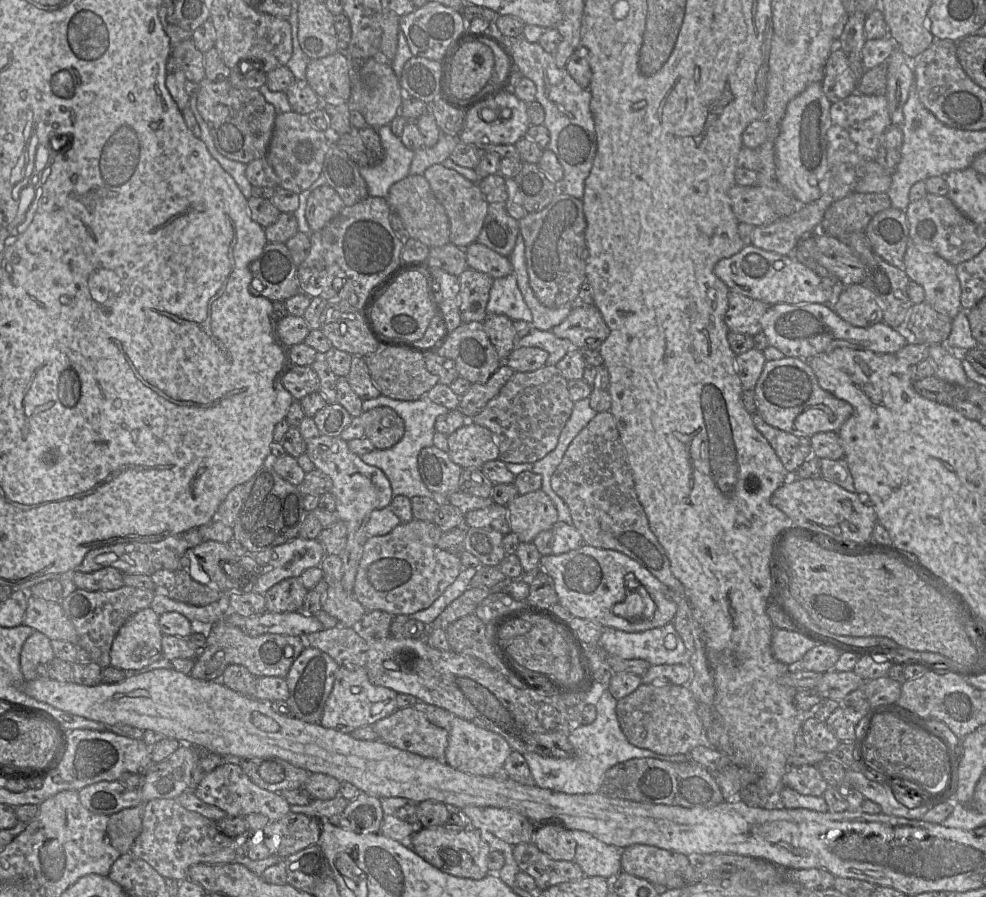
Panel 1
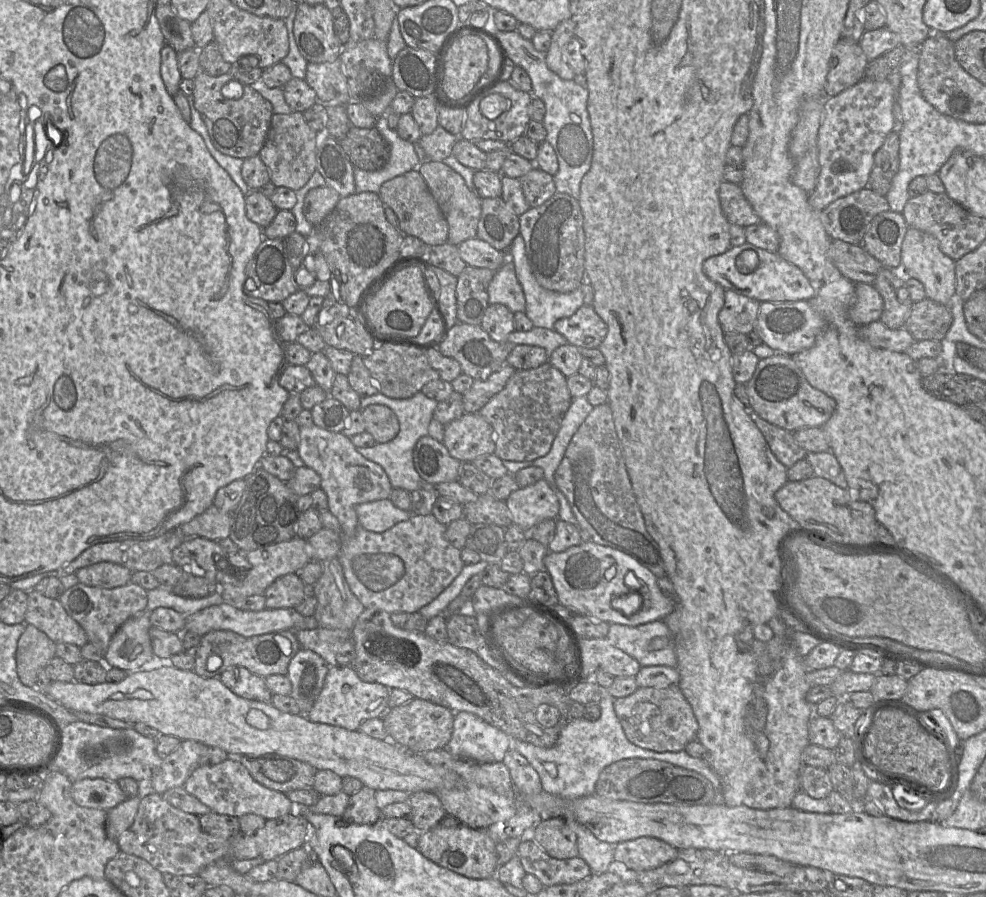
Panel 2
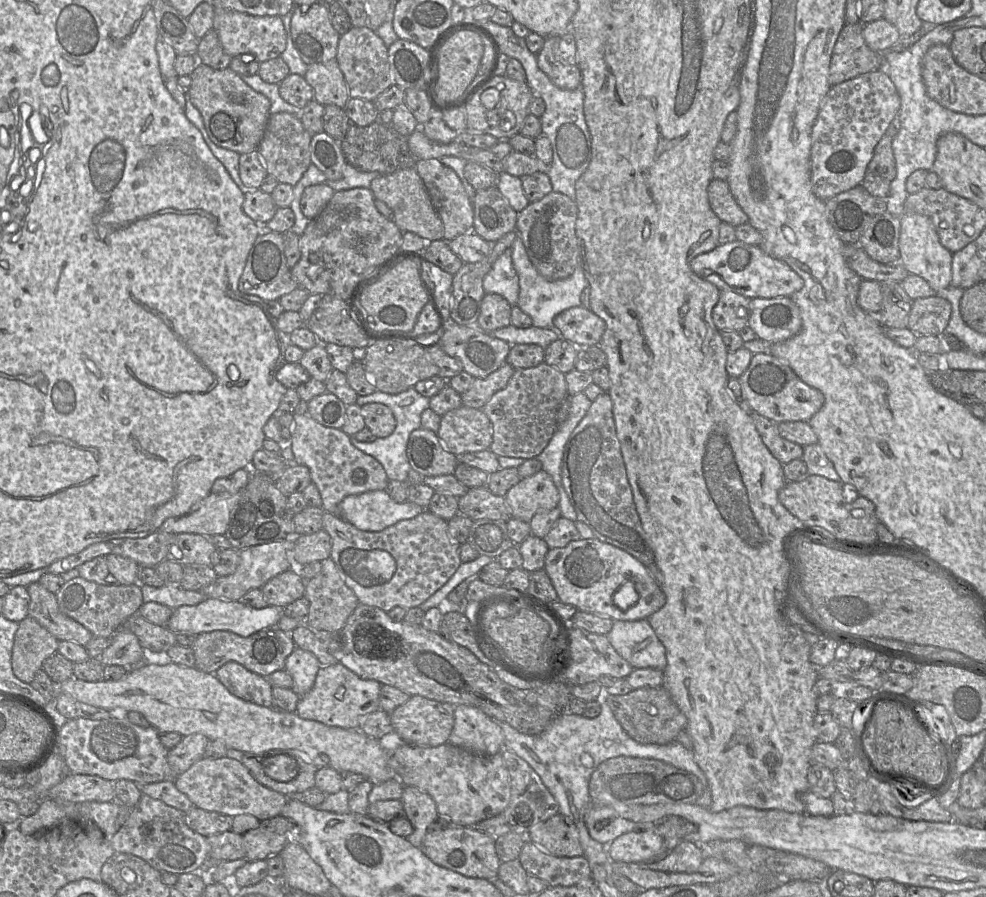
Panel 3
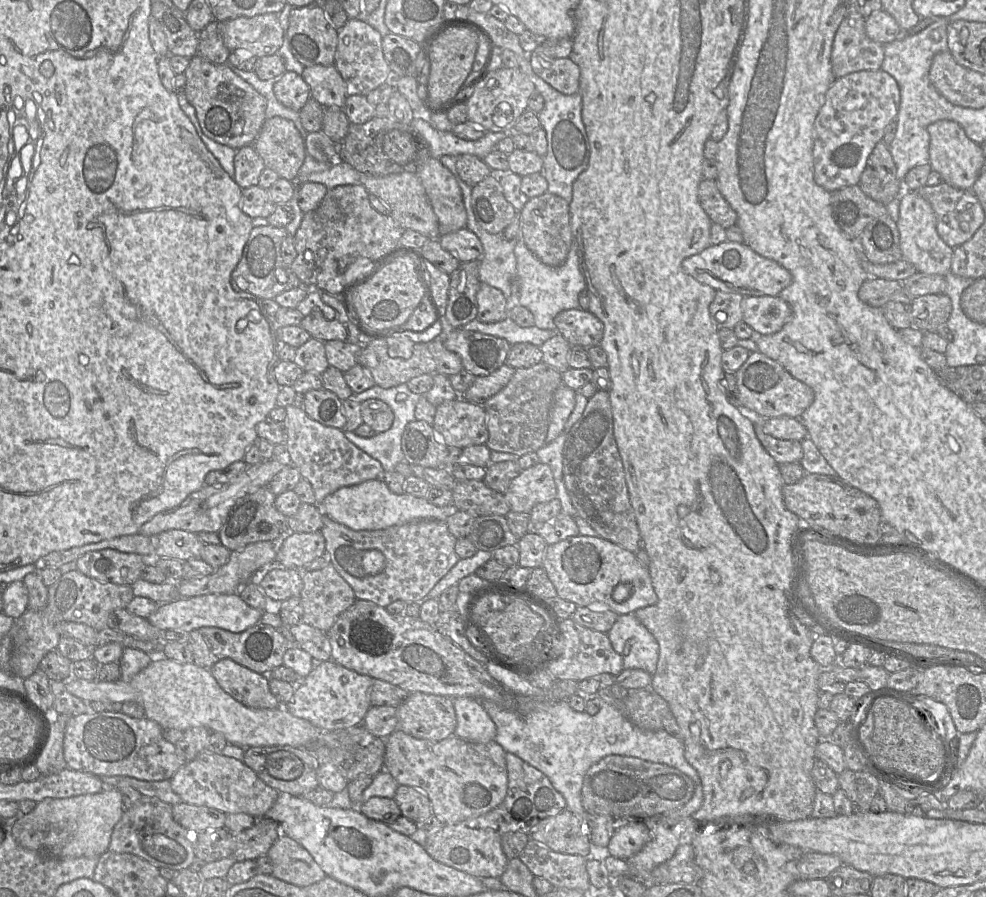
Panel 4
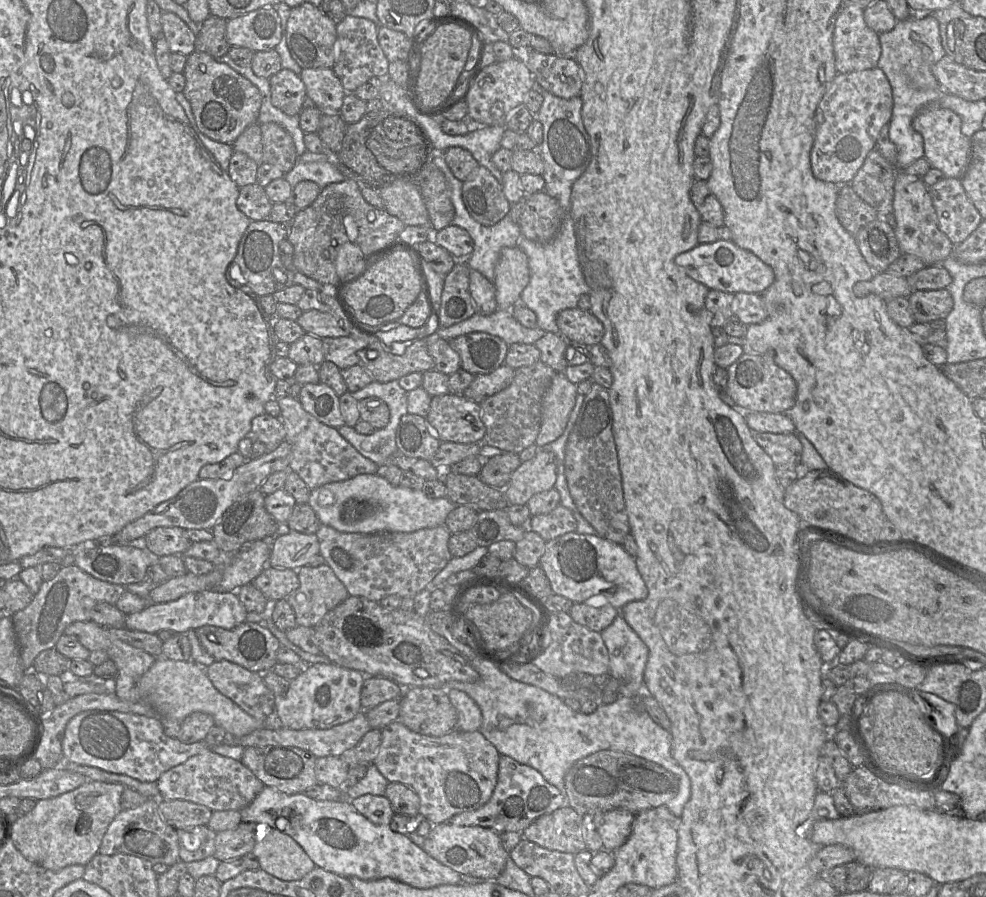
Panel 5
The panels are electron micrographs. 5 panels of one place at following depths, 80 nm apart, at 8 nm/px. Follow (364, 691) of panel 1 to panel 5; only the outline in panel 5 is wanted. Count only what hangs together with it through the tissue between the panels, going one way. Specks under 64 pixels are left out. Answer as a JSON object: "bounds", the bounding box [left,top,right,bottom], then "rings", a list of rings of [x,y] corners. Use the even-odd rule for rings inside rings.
{"bounds":[275,664,366,729],"rings":[[[336,664],[306,665],[284,695],[275,696],[275,715],[282,728],[329,729],[353,719],[362,710],[360,694],[366,677]]]}

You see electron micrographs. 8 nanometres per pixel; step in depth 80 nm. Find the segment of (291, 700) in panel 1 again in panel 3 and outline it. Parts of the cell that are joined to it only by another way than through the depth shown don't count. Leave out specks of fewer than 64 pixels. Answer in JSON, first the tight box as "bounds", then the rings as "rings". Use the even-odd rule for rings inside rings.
{"bounds":[285,647,322,695],"rings":[[[298,647],[292,651],[285,662],[285,670],[293,679],[293,690],[299,695],[305,695],[314,685],[316,675],[322,665],[309,651]]]}

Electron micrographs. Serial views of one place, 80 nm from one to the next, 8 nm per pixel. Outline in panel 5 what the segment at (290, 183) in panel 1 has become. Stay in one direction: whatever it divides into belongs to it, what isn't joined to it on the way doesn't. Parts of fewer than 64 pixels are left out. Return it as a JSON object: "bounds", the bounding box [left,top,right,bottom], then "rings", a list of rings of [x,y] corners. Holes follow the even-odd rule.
{"bounds":[260,122,298,174],"rings":[[[269,122],[260,125],[263,163],[277,166],[287,174],[298,161],[295,144],[290,133],[280,124]]]}

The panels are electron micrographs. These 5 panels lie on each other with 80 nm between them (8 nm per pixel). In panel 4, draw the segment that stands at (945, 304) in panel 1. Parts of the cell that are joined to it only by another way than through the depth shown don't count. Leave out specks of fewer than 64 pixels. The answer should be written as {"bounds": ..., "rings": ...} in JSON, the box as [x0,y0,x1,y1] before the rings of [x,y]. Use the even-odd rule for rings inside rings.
{"bounds":[897,190,953,276],"rings":[[[904,190],[899,197],[897,220],[902,259],[910,262],[917,271],[945,276],[951,272],[953,248],[947,245],[936,230],[936,216],[930,203],[917,191]]]}

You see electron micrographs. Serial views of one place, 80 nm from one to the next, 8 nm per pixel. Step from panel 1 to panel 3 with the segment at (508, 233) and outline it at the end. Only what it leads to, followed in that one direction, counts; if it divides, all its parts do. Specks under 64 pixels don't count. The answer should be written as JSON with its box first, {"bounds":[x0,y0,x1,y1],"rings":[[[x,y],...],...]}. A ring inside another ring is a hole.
{"bounds":[473,186,518,244],"rings":[[[497,186],[476,191],[473,207],[473,231],[488,243],[494,244],[505,234],[516,230],[518,212],[511,207],[509,201],[501,194]]]}

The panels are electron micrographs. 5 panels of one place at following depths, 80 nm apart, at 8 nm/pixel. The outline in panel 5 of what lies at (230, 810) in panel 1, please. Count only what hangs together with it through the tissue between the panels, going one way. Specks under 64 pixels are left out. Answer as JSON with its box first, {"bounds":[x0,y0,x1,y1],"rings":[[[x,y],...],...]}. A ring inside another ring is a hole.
{"bounds":[156,750,265,811],"rings":[[[208,750],[165,771],[156,781],[161,800],[186,800],[212,811],[238,810],[248,806],[265,785],[241,761]]]}

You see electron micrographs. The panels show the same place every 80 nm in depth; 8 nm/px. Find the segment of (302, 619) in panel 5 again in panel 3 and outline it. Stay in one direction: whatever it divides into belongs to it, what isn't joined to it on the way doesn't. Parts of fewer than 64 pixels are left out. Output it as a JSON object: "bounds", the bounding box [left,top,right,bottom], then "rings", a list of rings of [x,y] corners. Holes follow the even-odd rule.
{"bounds":[304,557,359,633],"rings":[[[330,557],[322,562],[322,569],[315,577],[305,581],[304,597],[309,602],[309,611],[305,619],[306,625],[318,630],[340,633],[348,617],[359,605],[353,591],[347,587]]]}

